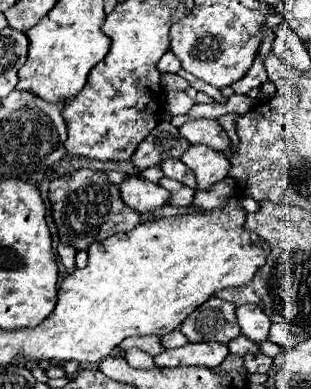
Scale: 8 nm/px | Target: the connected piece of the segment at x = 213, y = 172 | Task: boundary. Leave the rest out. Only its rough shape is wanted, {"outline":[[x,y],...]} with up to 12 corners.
{"outline":[[190,145],[182,163],[198,189],[210,189],[230,171],[226,155]]}

